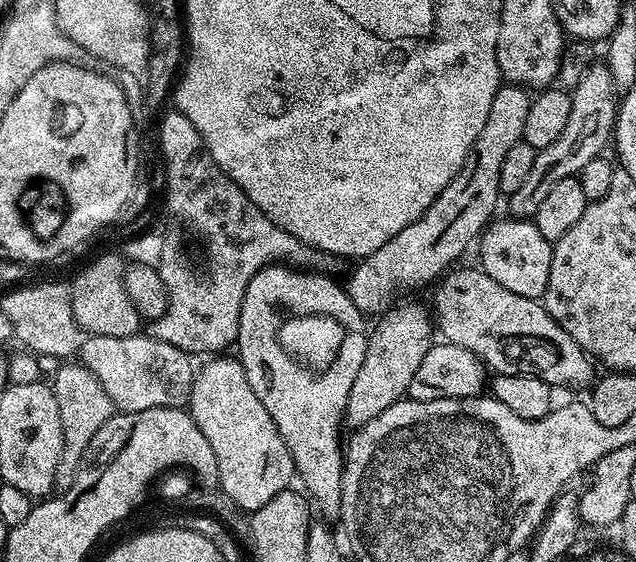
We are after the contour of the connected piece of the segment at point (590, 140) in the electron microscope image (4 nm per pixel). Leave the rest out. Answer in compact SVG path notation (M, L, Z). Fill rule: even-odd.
M594 63L579 79L579 83L571 91L571 119L567 119L567 127L563 127L563 135L551 143L551 147L537 150L535 164L531 166L523 187L519 191L508 194L508 216L513 219L531 219L535 211L539 211L543 198L548 195L562 179L576 177L591 159L602 156L606 152L605 144L610 144L613 135L613 124L617 118L619 90L611 79L611 71L604 63Z

